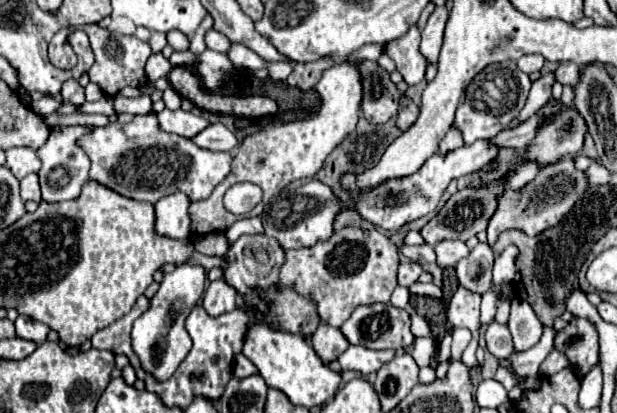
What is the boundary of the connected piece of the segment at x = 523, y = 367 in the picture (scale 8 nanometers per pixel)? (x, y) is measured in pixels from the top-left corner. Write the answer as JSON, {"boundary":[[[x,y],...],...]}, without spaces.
{"boundary":[[[544,327],[542,339],[534,349],[528,349],[524,353],[514,355],[514,363],[516,363],[516,371],[520,377],[530,377],[530,375],[538,375],[538,369],[542,365],[542,361],[550,355],[550,351],[554,349],[554,339],[556,339],[558,331],[554,327]]]}

